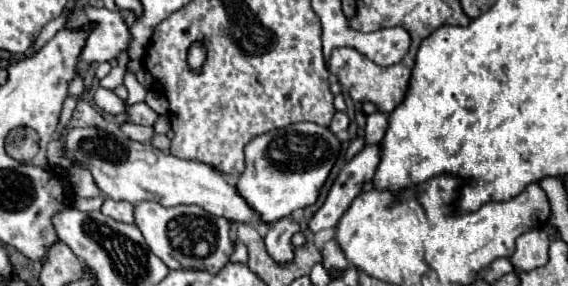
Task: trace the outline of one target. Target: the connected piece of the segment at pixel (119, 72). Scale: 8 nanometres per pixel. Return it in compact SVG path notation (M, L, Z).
M121 66L113 68L113 70L101 80L101 86L103 86L103 88L109 88L109 90L115 90L117 86L123 84L123 72L125 72L125 68L121 68Z

